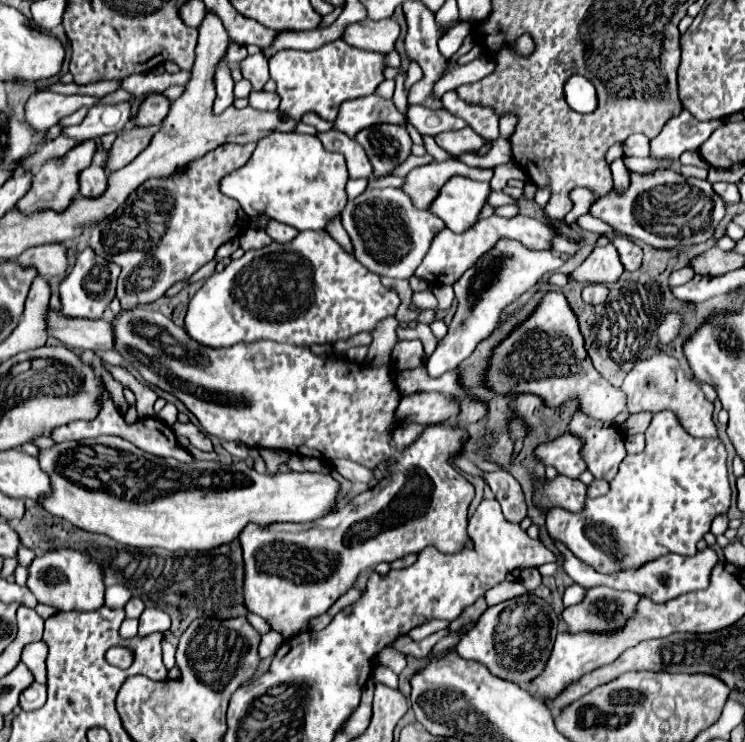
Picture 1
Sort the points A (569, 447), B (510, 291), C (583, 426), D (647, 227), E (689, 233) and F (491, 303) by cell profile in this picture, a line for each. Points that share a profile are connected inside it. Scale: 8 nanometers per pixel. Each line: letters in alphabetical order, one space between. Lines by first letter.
A
B F
C
D E

